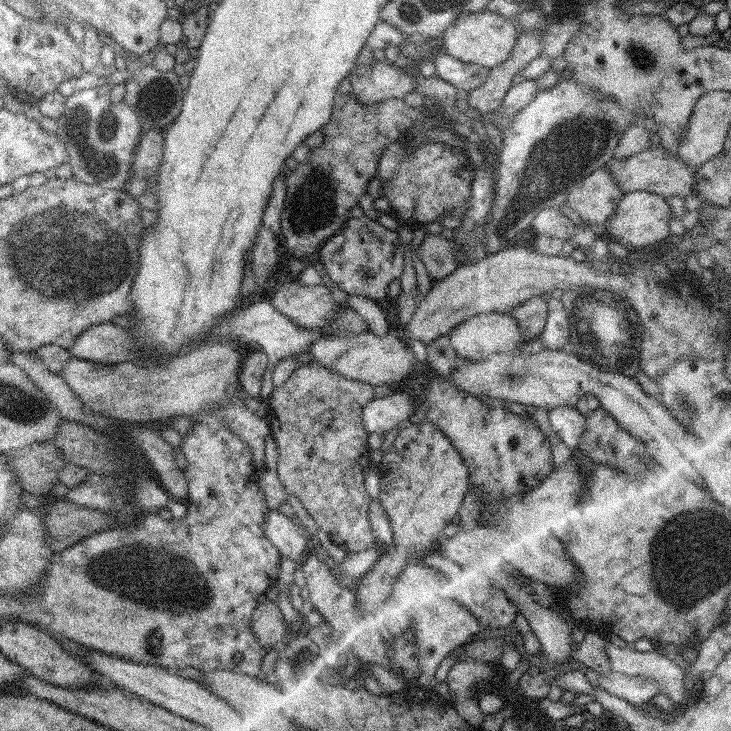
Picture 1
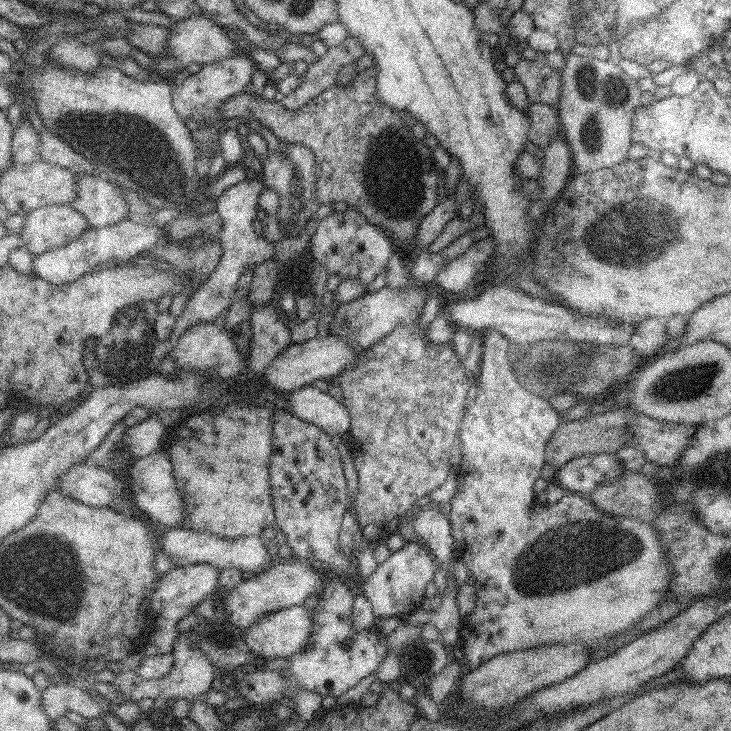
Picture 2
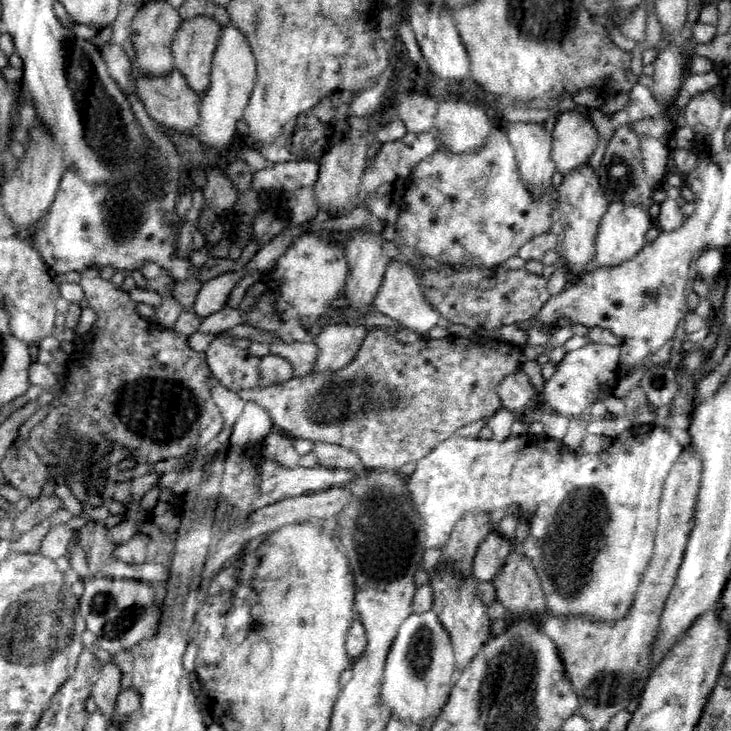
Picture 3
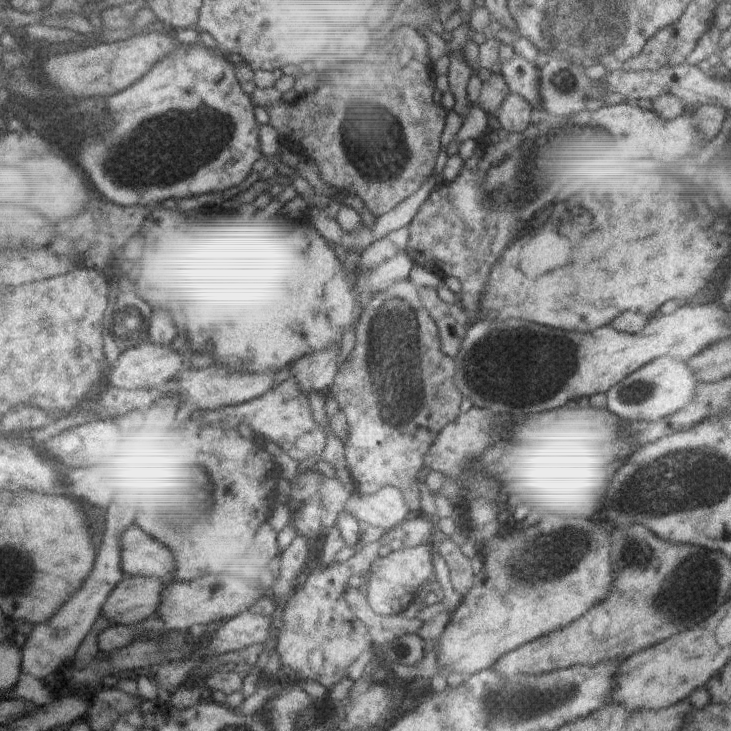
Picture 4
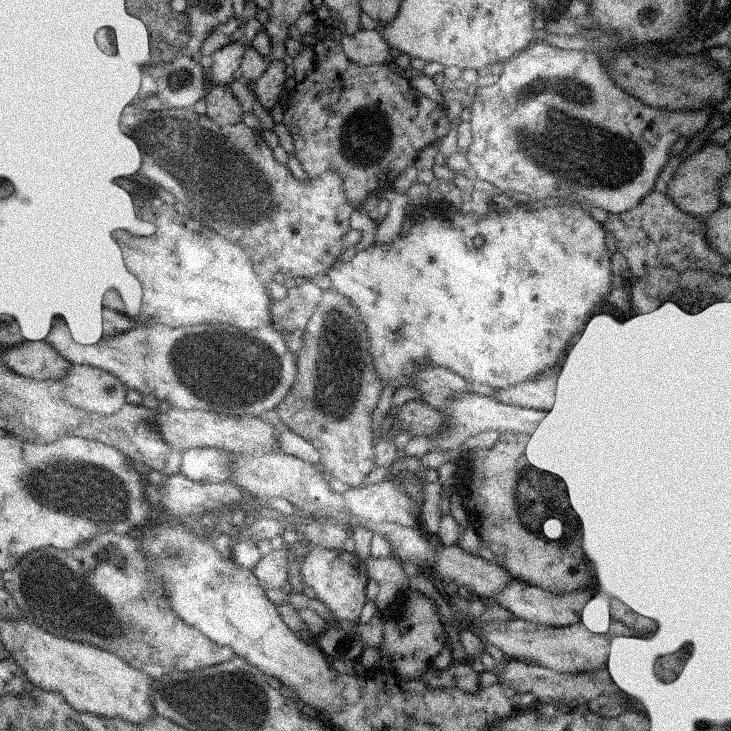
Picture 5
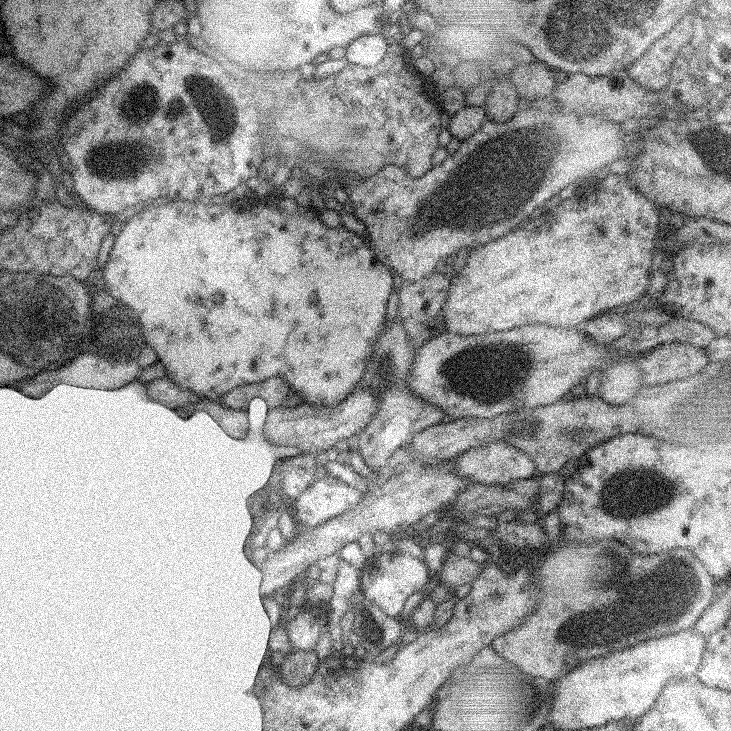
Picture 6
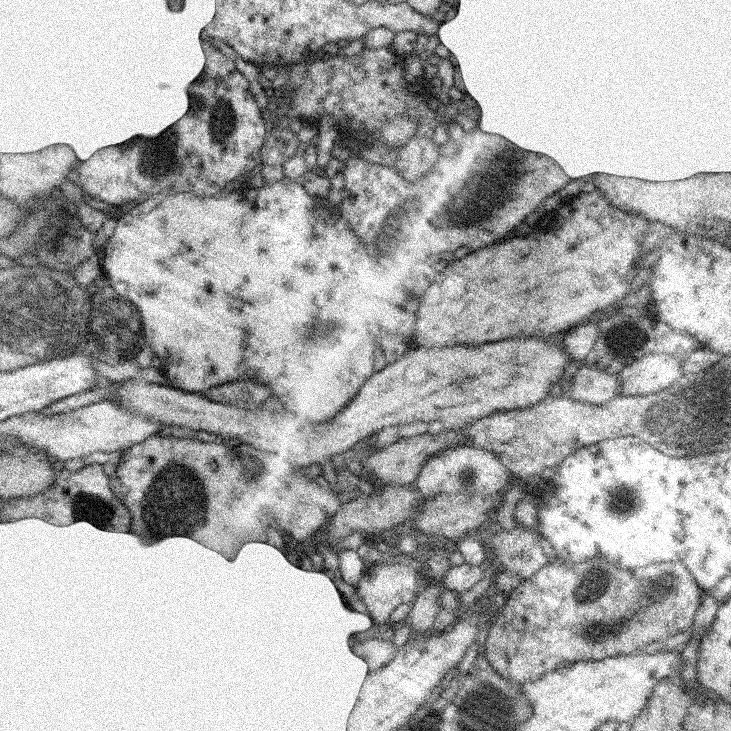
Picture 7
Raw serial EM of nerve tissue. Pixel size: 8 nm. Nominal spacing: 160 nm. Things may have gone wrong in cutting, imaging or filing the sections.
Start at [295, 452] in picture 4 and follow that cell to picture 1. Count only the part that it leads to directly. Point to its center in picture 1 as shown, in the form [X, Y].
[381, 415]

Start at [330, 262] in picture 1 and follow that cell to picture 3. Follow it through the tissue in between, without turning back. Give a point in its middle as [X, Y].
[238, 370]

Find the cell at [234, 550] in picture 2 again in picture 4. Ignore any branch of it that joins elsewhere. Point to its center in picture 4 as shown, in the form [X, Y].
[140, 556]

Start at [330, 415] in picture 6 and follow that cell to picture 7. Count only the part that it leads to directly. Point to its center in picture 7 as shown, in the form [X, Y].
[455, 385]

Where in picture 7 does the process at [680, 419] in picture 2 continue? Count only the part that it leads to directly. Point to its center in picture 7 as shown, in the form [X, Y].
[590, 386]

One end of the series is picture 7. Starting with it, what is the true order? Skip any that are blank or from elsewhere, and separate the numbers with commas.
7, 6, 5, 4, 3, 2, 1

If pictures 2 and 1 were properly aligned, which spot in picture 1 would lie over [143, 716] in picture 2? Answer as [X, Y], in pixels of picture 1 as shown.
[616, 697]

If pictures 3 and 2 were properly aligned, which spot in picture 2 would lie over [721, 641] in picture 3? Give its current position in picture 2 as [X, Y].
[674, 692]

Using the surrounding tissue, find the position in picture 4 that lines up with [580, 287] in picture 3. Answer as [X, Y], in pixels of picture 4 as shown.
[308, 587]

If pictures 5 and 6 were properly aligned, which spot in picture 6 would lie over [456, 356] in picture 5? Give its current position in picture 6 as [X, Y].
[274, 356]

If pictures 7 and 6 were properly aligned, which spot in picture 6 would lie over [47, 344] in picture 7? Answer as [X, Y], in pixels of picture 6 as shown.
[42, 351]

